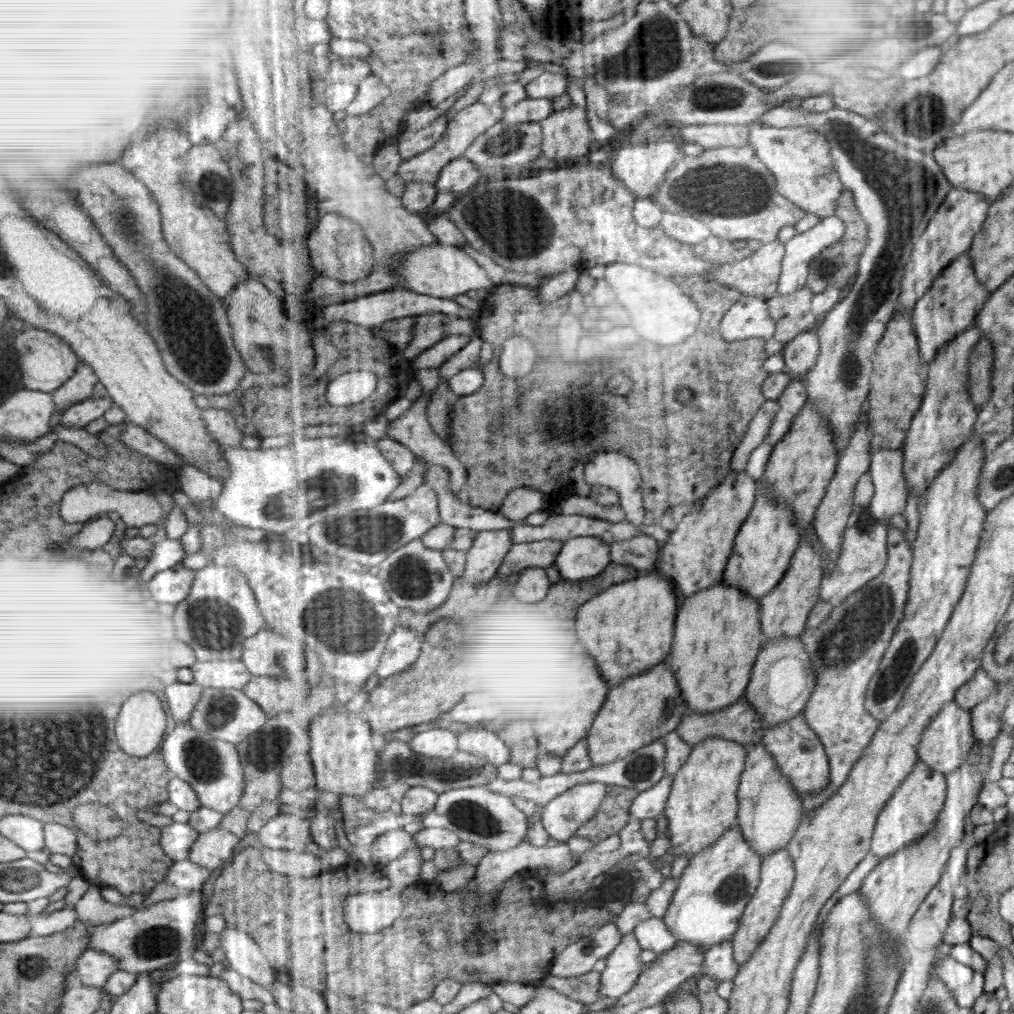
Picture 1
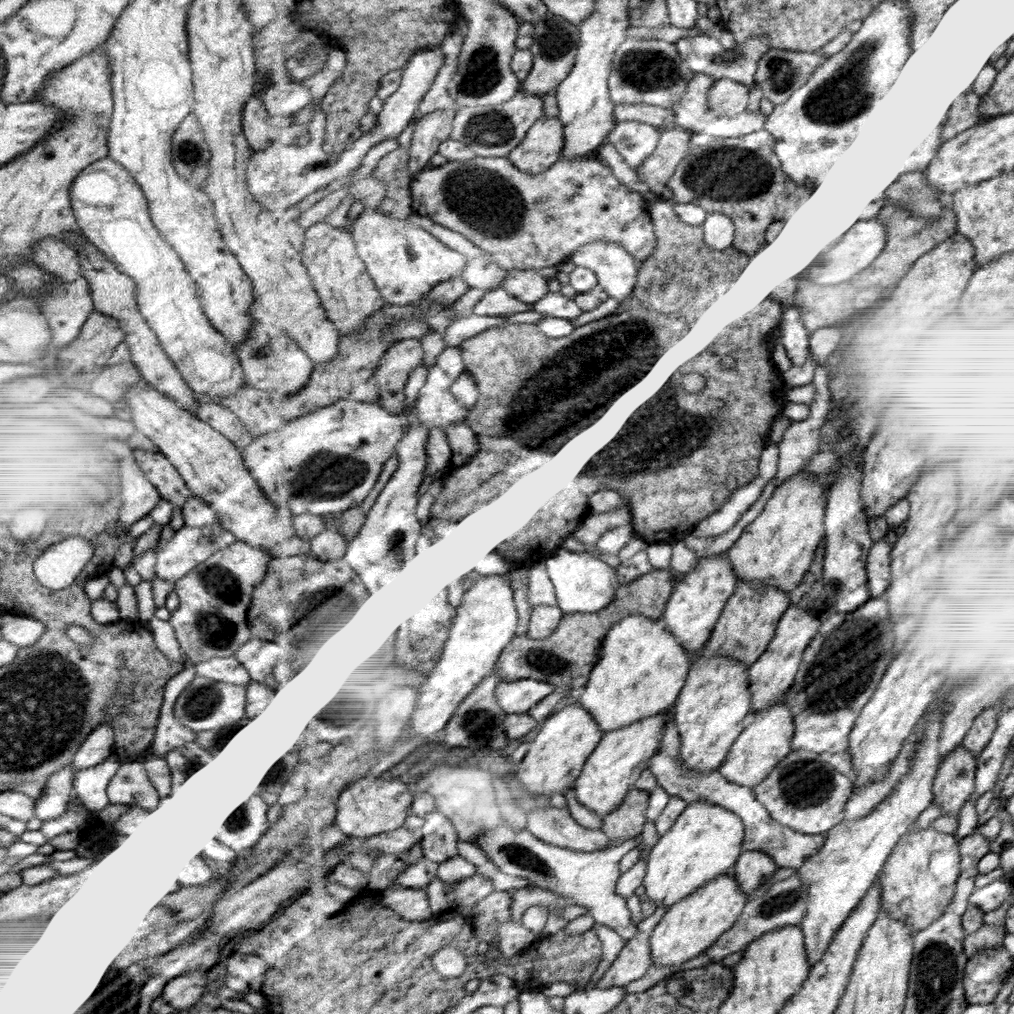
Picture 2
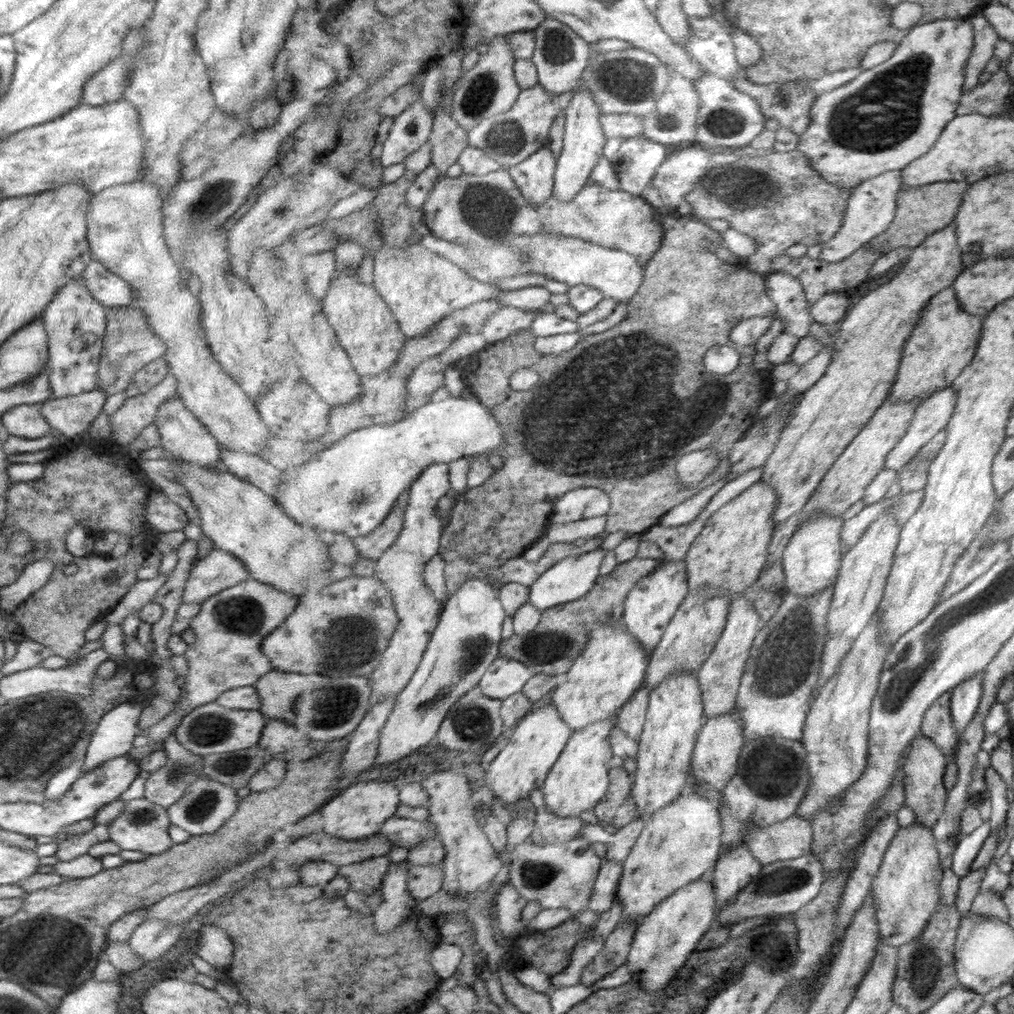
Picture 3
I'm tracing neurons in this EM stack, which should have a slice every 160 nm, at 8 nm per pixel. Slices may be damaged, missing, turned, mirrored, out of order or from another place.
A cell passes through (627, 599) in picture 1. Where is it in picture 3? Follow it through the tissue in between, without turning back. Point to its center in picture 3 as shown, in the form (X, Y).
(613, 667)

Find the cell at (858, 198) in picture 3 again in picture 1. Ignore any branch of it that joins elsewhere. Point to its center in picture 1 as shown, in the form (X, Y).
(801, 251)

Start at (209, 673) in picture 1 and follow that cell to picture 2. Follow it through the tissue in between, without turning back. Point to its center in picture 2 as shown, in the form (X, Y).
(224, 670)

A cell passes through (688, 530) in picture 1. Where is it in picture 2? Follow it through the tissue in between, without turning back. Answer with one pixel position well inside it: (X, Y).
(694, 611)

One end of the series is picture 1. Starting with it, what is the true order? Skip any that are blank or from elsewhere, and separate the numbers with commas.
1, 2, 3

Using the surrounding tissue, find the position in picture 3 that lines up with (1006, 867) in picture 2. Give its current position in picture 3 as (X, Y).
(992, 851)

